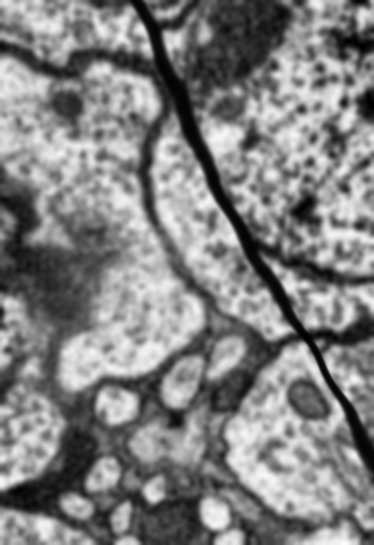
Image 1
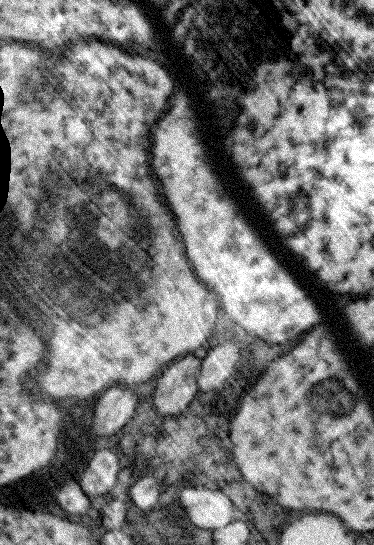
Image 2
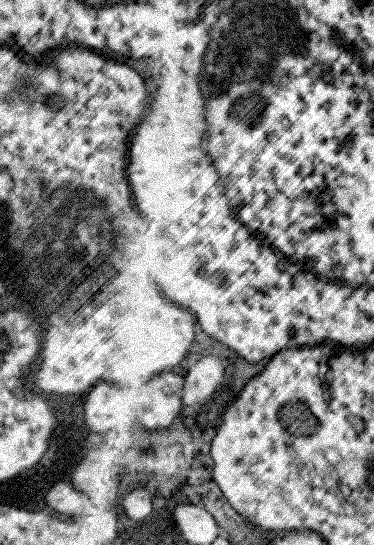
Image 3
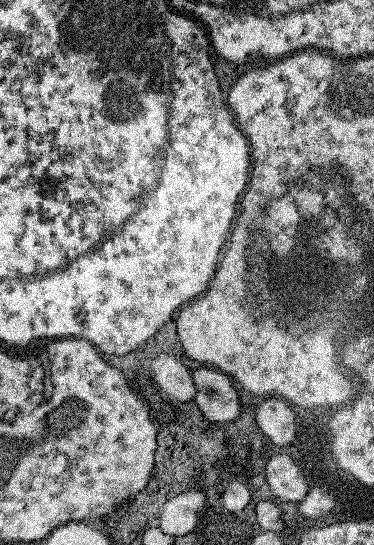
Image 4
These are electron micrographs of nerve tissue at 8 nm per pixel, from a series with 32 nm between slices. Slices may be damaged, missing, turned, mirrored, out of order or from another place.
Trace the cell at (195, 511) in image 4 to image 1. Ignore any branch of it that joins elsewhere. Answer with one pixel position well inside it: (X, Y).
(214, 514)

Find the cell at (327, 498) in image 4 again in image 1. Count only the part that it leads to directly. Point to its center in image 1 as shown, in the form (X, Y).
(75, 506)

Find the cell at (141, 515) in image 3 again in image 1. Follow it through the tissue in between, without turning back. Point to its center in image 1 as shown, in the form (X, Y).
(154, 492)

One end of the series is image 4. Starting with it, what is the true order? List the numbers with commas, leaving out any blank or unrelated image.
4, 2, 3, 1

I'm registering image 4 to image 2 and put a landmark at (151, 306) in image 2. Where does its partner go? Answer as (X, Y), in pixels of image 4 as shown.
(250, 320)

